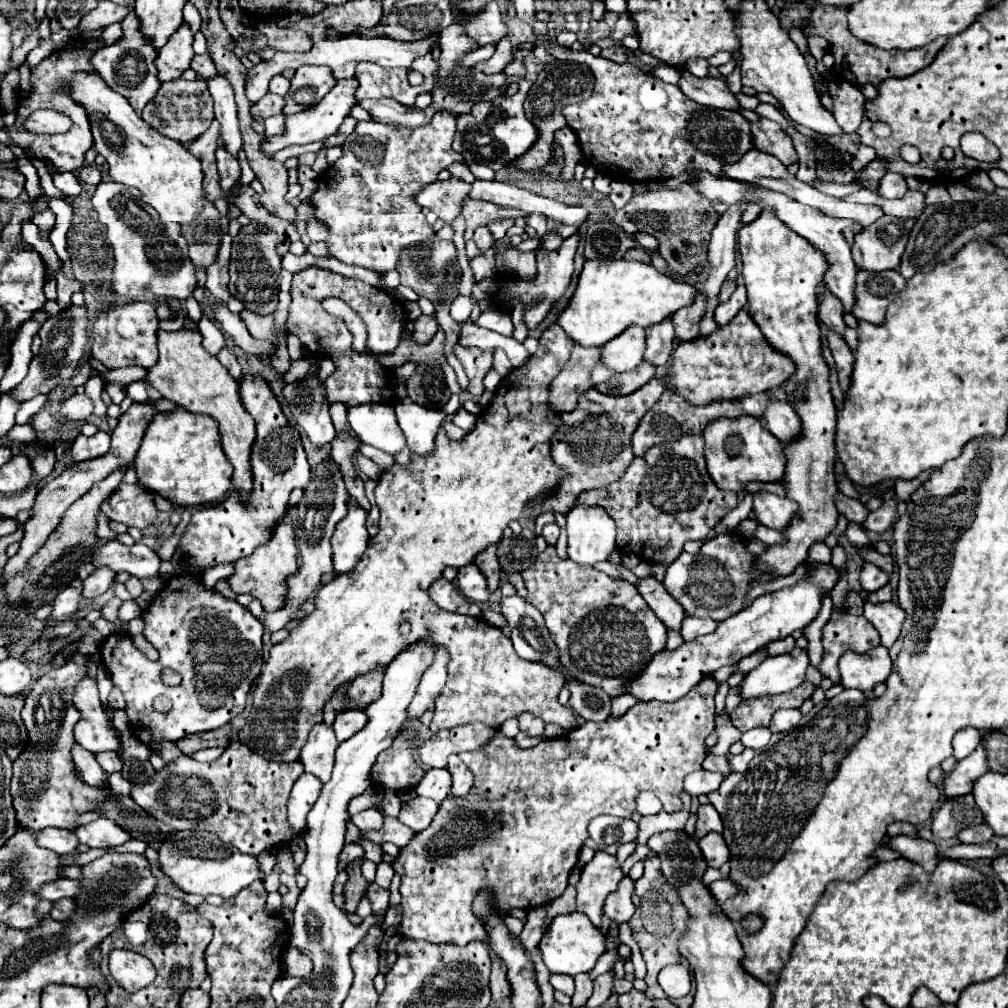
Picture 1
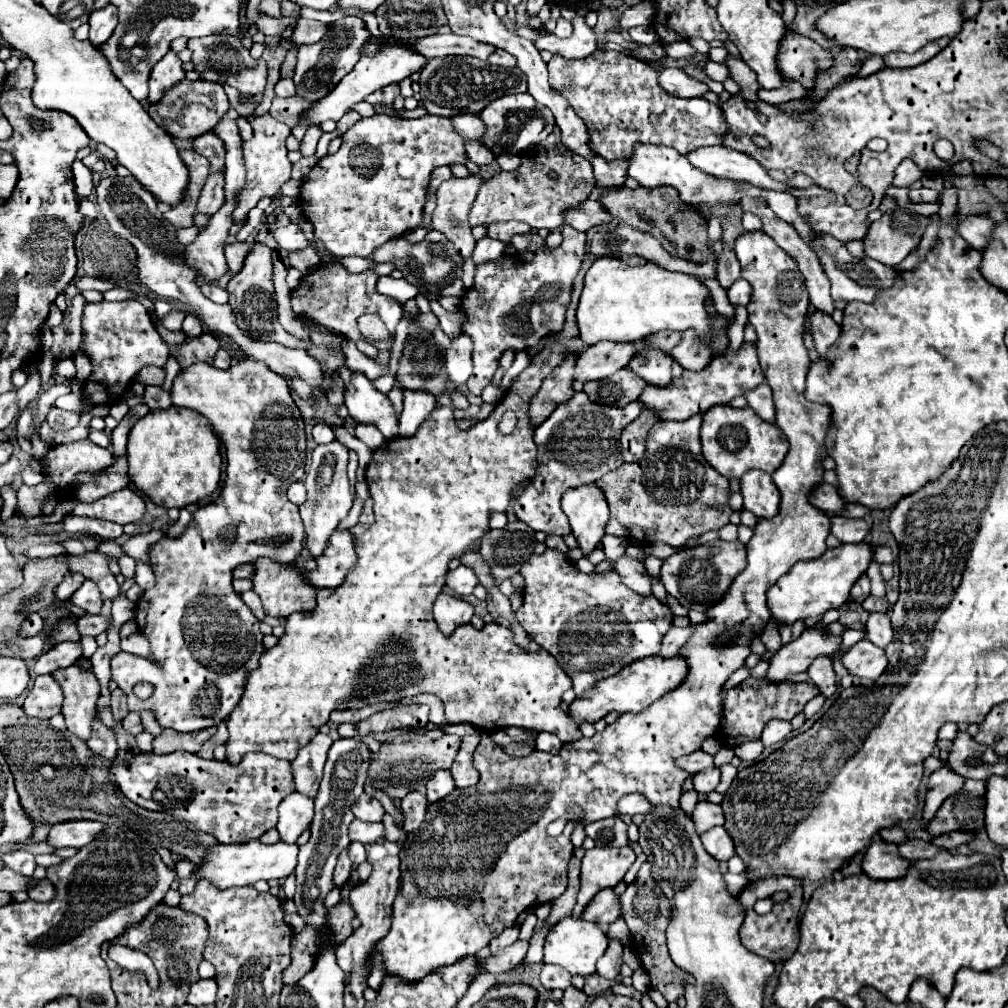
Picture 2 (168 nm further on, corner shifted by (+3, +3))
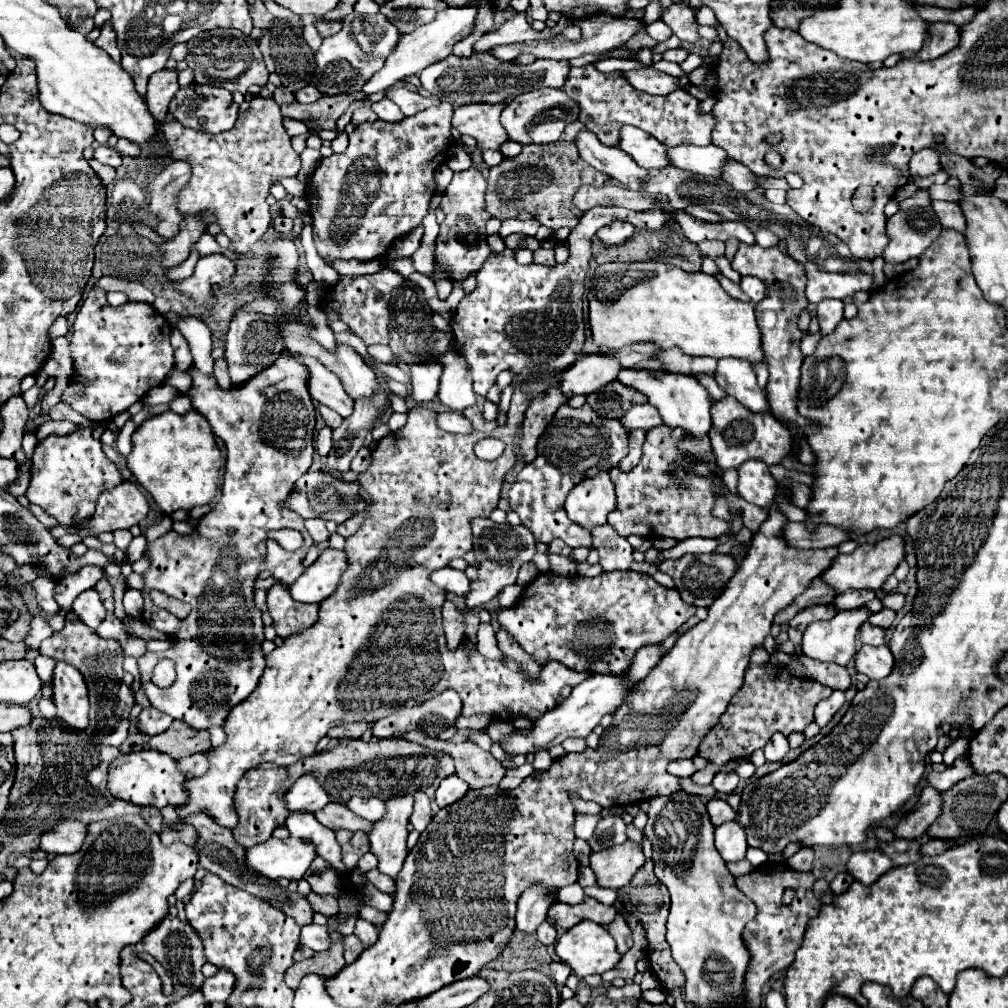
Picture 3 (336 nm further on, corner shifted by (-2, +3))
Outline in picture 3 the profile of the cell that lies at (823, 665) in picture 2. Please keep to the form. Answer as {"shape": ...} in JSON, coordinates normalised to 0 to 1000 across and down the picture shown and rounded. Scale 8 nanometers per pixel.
{"shape":[[[827,685],[823,692],[815,694],[815,696],[810,700],[810,704],[808,704],[810,718],[812,718],[813,722],[817,722],[817,720],[825,714],[825,710],[835,702],[835,698],[837,698],[837,687]]]}

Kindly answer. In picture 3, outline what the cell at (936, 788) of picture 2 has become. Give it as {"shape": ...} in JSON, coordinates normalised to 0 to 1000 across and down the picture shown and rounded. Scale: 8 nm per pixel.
{"shape":[[[919,780],[909,796],[909,800],[903,804],[903,808],[899,808],[889,819],[887,819],[887,829],[889,831],[911,831],[915,829],[921,819],[931,812],[935,802],[935,788],[931,788],[925,780]]]}

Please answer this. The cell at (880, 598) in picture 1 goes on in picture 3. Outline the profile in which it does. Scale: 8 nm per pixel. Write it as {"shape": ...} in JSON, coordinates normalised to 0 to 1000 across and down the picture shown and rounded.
{"shape":[[[875,603],[871,609],[865,609],[861,617],[863,617],[863,619],[869,619],[869,621],[873,621],[873,623],[883,623],[883,621],[887,619],[887,613],[889,613],[889,609],[887,609],[885,605]]]}

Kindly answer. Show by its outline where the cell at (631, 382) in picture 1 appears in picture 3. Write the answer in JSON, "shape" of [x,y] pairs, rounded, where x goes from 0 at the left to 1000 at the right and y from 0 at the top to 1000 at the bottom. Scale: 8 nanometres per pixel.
{"shape":[[[605,379],[593,389],[587,389],[581,393],[581,399],[589,405],[589,409],[597,415],[615,415],[619,409],[623,409],[629,401],[639,401],[641,393],[635,389],[617,383],[615,379]]]}

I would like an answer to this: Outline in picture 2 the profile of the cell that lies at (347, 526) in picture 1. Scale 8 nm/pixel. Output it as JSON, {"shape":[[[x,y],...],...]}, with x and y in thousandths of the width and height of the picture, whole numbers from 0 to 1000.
{"shape":[[[334,526],[326,534],[322,550],[314,554],[314,563],[305,567],[303,575],[313,583],[334,583],[350,563],[352,554],[352,532],[346,526]]]}

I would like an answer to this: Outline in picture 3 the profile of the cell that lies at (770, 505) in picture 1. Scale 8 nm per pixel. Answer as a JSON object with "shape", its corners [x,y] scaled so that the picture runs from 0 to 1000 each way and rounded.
{"shape":[[[742,456],[732,464],[732,490],[756,504],[768,500],[772,482],[756,456]]]}

